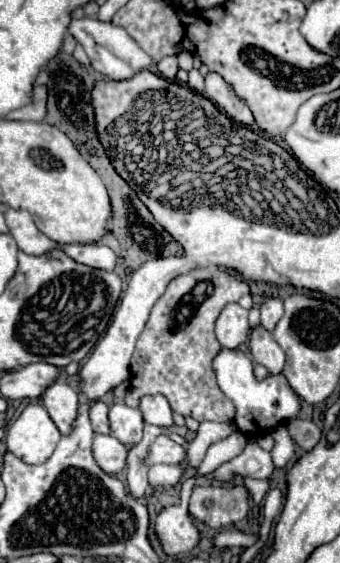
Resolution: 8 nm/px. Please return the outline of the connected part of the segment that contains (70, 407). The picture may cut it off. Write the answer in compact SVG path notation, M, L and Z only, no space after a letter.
M54 381L52 385L48 385L48 389L42 393L40 397L44 409L48 411L48 415L52 417L52 421L56 423L56 427L60 429L62 435L70 433L70 425L76 419L76 409L80 405L80 397L78 393L66 383L66 381Z

